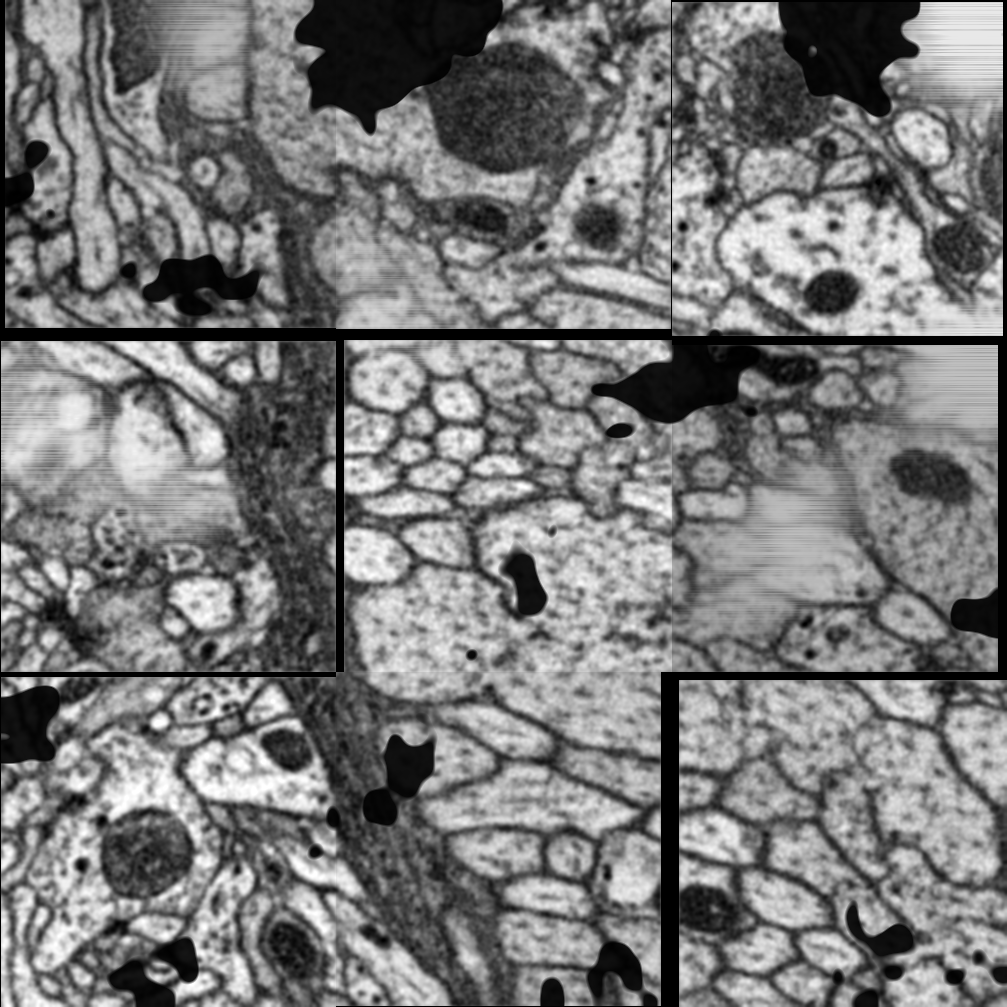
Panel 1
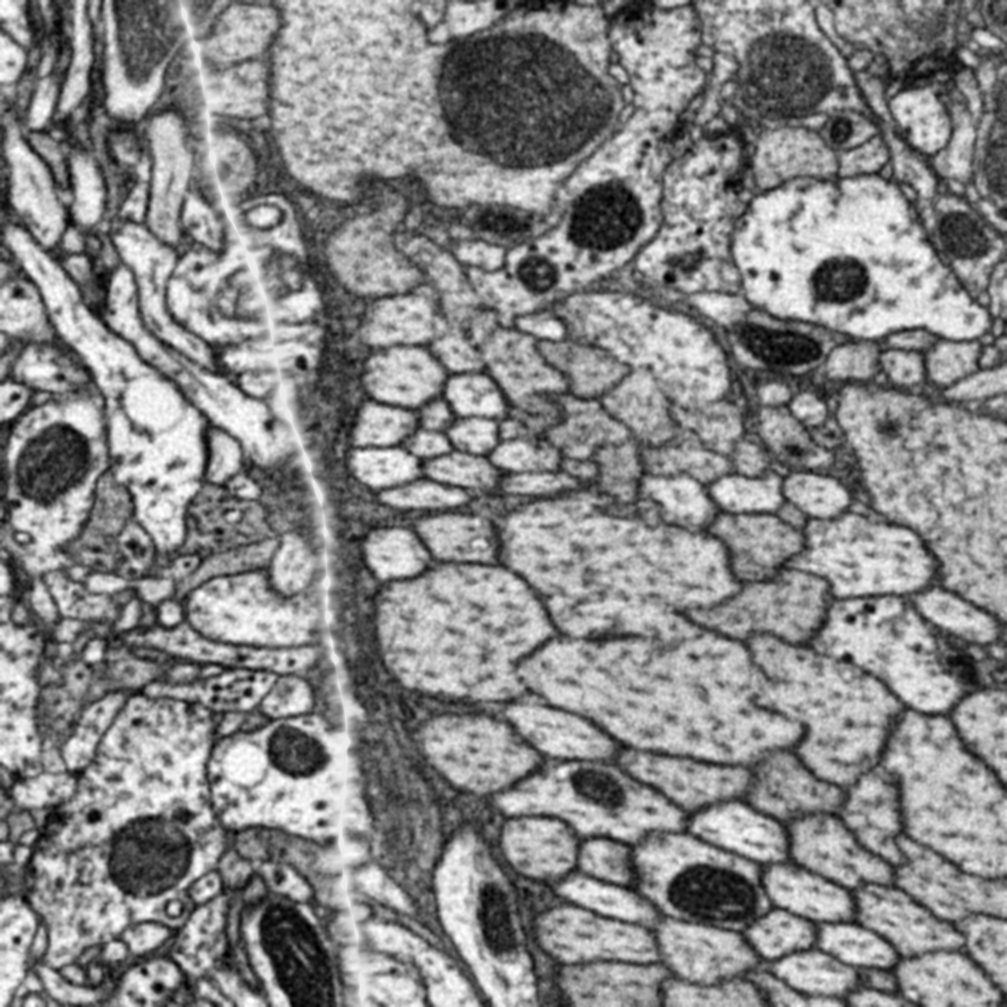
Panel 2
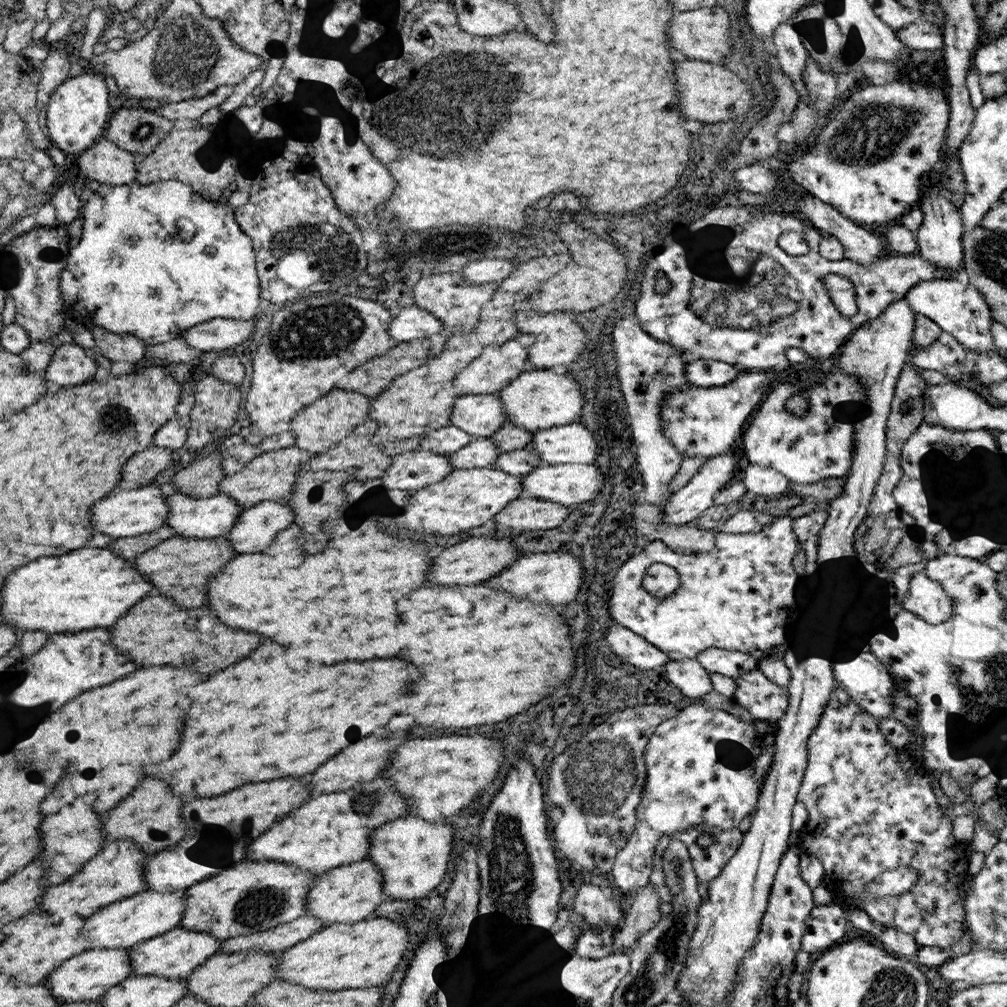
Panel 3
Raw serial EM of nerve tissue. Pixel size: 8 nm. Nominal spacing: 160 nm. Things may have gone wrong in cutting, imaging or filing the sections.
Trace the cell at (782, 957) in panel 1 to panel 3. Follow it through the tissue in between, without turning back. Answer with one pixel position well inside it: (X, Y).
(175, 954)

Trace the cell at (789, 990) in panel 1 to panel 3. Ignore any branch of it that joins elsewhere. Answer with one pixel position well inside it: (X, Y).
(139, 998)

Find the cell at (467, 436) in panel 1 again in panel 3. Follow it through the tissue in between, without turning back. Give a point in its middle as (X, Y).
(478, 454)

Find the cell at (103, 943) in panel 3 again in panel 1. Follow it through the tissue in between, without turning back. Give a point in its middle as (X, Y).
(777, 900)

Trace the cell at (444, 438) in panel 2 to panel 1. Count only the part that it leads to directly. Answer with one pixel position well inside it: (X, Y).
(408, 451)

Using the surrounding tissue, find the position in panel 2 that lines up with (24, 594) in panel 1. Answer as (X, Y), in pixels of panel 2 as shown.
(25, 598)

